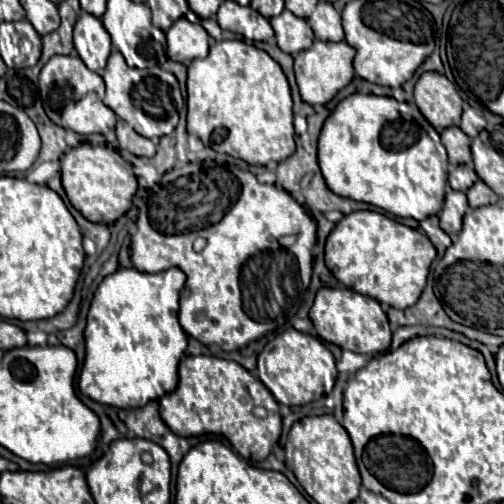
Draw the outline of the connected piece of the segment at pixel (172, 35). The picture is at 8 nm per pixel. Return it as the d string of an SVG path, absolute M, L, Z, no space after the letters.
M188 18L176 20L166 32L167 55L170 60L180 64L190 64L196 58L208 54L208 32L200 24L192 24Z

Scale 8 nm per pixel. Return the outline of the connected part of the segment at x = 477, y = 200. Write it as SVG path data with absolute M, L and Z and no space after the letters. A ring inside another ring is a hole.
M474 182L474 186L466 192L468 194L468 202L472 208L480 208L480 206L486 206L486 204L494 204L498 200L498 196L482 182Z

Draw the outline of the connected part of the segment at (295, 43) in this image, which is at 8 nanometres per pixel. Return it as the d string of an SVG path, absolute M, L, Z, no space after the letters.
M284 10L280 16L274 16L270 20L270 24L276 32L280 50L284 50L288 54L306 50L314 42L314 32L308 26L308 22L304 18L294 16L290 10Z

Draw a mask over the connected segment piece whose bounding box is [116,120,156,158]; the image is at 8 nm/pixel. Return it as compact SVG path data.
M118 120L116 124L116 136L122 150L128 150L134 156L146 156L152 158L156 154L156 144L140 134L136 134L124 120Z

